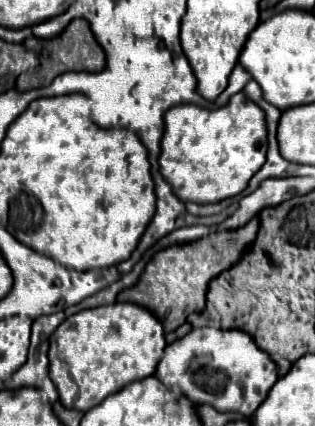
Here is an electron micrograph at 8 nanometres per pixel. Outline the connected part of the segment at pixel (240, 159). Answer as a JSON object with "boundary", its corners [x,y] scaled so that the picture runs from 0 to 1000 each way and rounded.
{"boundary":[[[768,216],[743,221],[717,249],[692,258],[648,258],[610,244],[552,249],[521,268],[521,319],[508,333],[508,408],[552,441],[552,455],[578,474],[622,479],[686,479],[698,469],[737,465],[762,455],[794,418],[832,394],[844,380],[844,286],[838,263],[787,235]]]}

